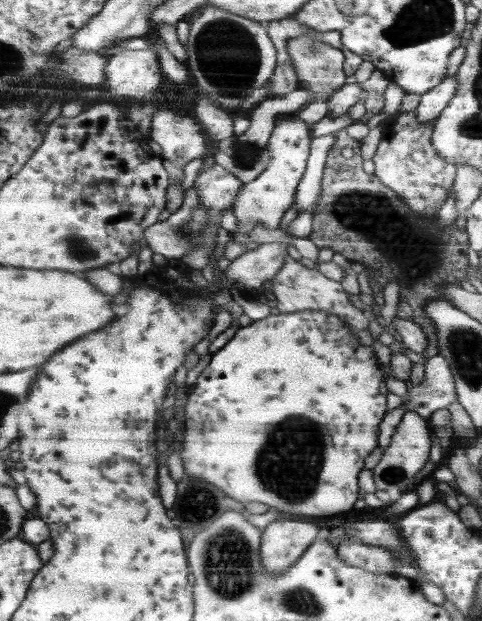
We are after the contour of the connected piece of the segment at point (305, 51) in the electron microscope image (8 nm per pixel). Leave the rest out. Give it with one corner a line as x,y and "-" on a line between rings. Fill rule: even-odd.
303,34
289,40
288,52
297,69
301,88
331,98
331,94
345,85
347,76
342,68
345,56
341,50

